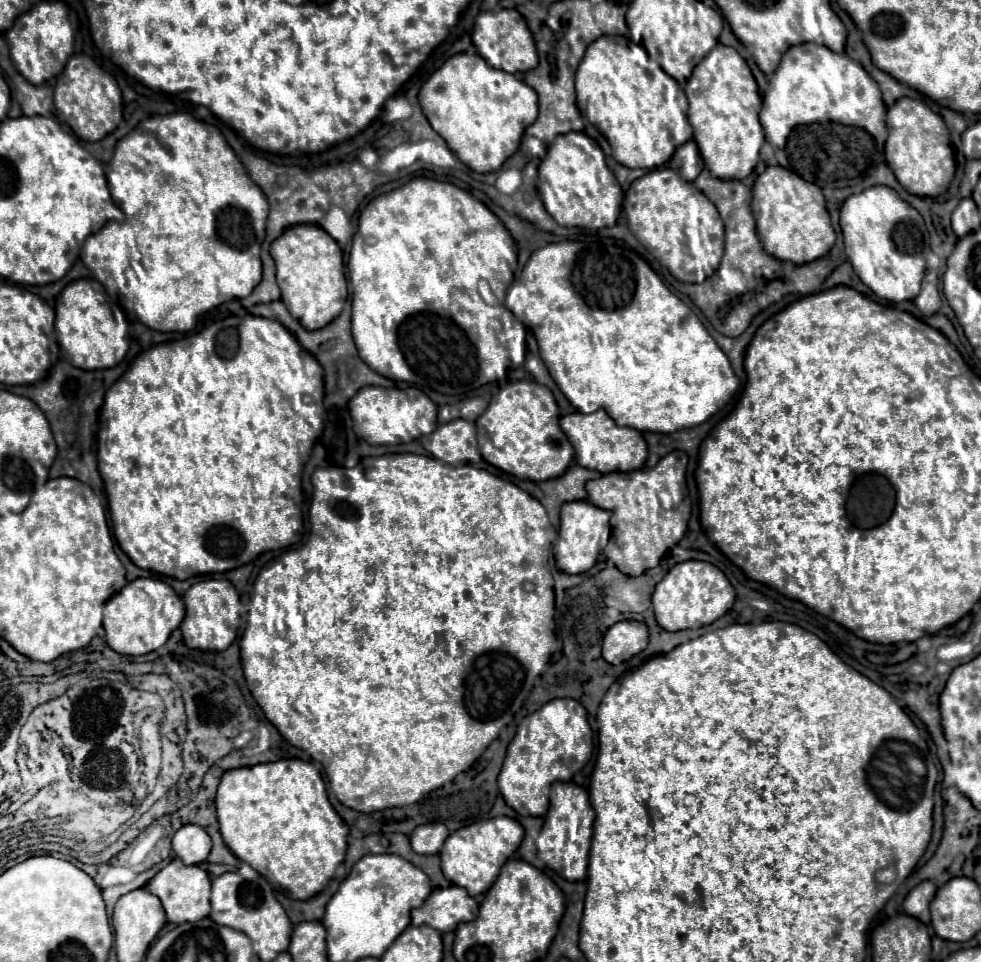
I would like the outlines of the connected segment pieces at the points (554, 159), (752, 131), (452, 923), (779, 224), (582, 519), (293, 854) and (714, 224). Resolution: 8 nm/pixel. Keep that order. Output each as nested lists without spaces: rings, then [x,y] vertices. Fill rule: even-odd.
[[[583,132],[562,134],[550,144],[546,158],[538,168],[538,192],[548,214],[560,226],[606,228],[614,226],[621,212],[624,193],[614,174],[606,166],[602,148]]]
[[[716,44],[704,56],[704,62],[696,66],[684,90],[690,102],[688,120],[694,128],[694,140],[710,174],[722,180],[746,178],[756,168],[764,144],[764,132],[758,118],[762,98],[746,60],[734,48]]]
[[[460,886],[434,888],[428,900],[412,910],[412,926],[432,926],[438,932],[454,932],[460,922],[470,922],[478,914],[476,900]]]
[[[768,166],[764,174],[756,178],[752,188],[752,214],[764,250],[784,262],[808,264],[826,256],[834,246],[836,234],[830,224],[822,190],[782,166]]]
[[[576,500],[576,502],[564,504],[560,511],[558,540],[554,544],[554,558],[556,558],[558,570],[562,570],[566,574],[588,572],[596,564],[602,548],[608,544],[612,535],[610,518],[610,511],[602,510],[594,504],[590,504],[588,500]]]
[[[286,758],[278,762],[228,770],[218,786],[216,812],[220,834],[234,856],[238,856],[242,862],[248,862],[274,888],[286,890],[294,900],[308,900],[316,896],[344,860],[348,826],[328,802],[320,770],[312,762]]]
[[[656,168],[646,172],[642,178],[634,180],[624,198],[624,212],[632,234],[664,268],[670,270],[676,280],[700,284],[718,270],[718,264],[724,254],[724,224],[718,216],[716,206],[700,190],[696,190],[692,182],[684,182],[676,170]]]

